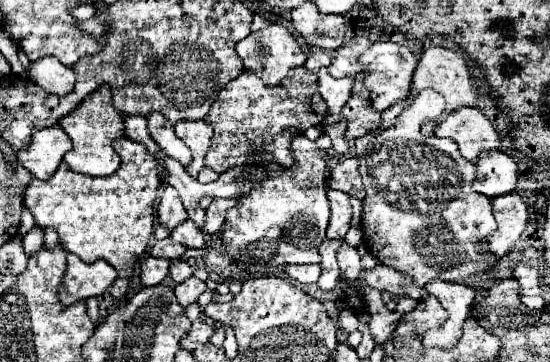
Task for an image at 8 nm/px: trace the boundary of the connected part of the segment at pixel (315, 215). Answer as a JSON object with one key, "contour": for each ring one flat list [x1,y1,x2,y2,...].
{"contour":[[304,134,292,142,294,166,282,170,272,162,252,160,254,166,266,166,274,176,256,184,250,192,240,196,240,204,226,214,222,226,222,240,232,258,250,264,318,264,318,246,326,238,330,220,330,206,324,194,326,164,320,150,330,150,330,136,322,134,318,140,308,140]]}

